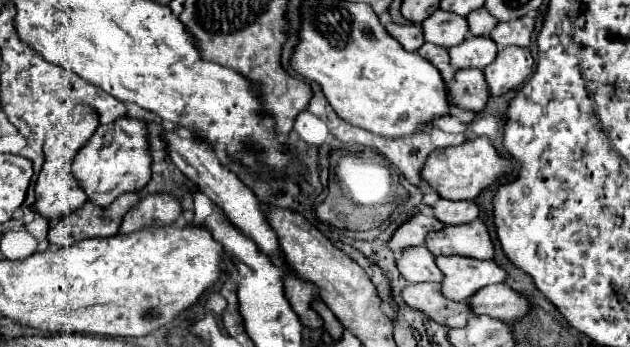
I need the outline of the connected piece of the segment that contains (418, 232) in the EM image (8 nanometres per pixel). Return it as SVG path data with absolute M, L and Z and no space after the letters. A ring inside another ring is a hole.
M416 213L410 221L406 221L400 229L396 229L394 237L390 239L390 249L398 255L400 251L408 247L418 247L424 245L426 235L432 231L440 231L444 227L442 221L438 221L432 213Z

